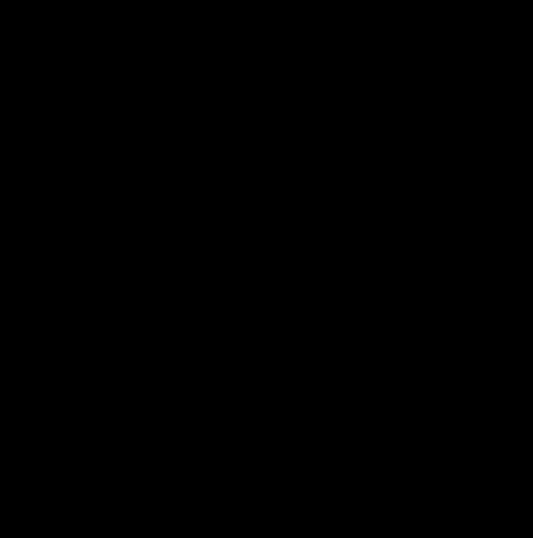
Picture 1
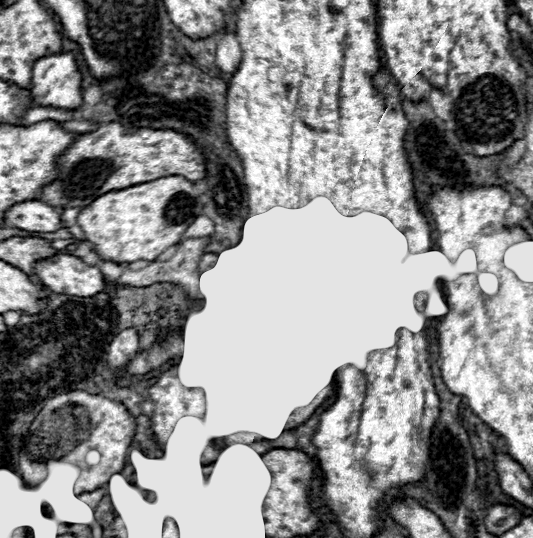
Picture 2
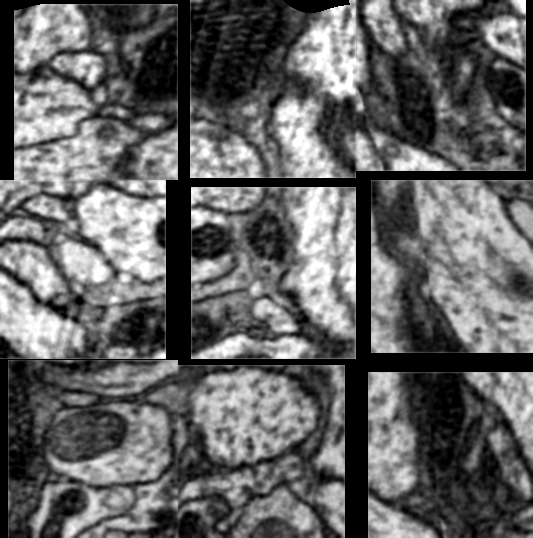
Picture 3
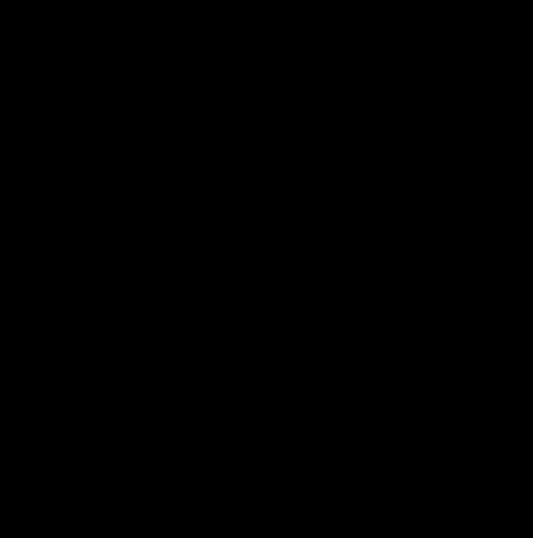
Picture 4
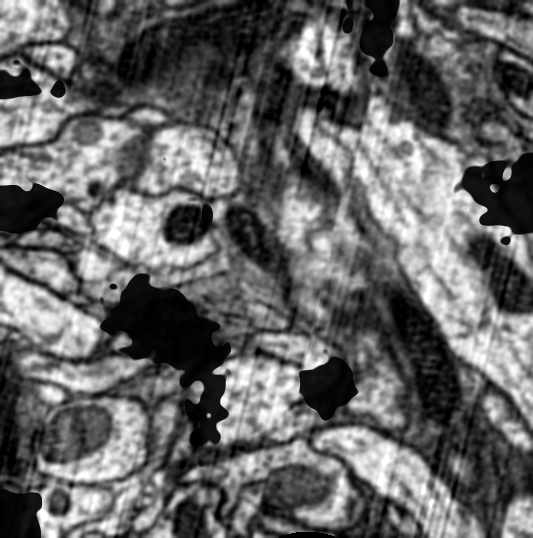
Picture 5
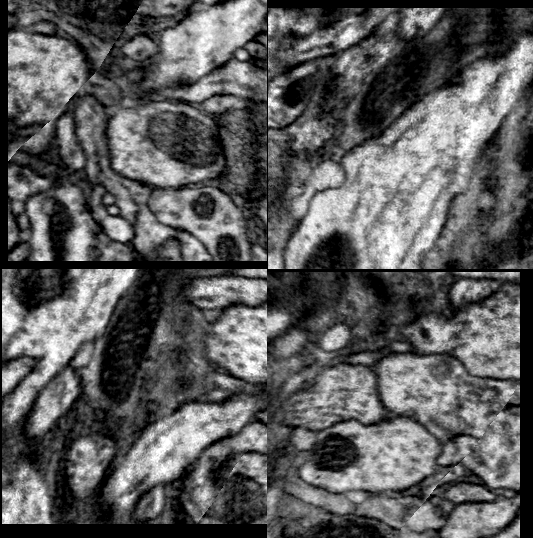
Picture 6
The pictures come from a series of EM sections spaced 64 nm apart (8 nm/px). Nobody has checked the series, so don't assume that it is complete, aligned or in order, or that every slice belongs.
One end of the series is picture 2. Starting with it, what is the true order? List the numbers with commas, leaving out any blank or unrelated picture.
2, 3, 5, 6

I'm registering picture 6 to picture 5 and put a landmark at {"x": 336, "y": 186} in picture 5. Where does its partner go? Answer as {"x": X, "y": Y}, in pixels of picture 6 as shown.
{"x": 464, "y": 158}

